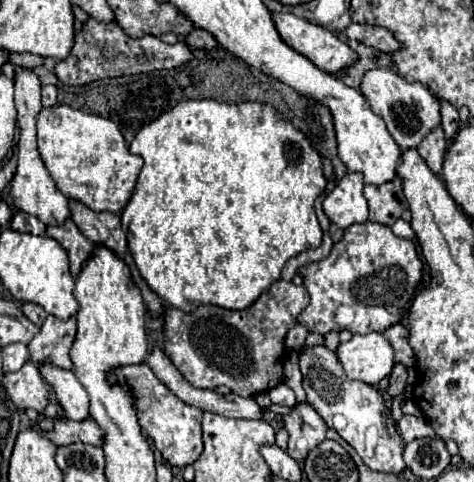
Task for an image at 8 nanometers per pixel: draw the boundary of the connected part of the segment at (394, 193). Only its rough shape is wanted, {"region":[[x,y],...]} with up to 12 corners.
{"region":[[402,179],[366,185],[370,221],[394,225],[408,203]]}

